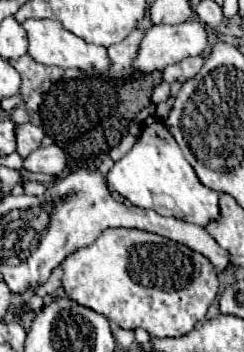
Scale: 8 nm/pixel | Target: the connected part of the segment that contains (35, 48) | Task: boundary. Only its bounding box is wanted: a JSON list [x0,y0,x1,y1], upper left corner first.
[23,19,111,73]

